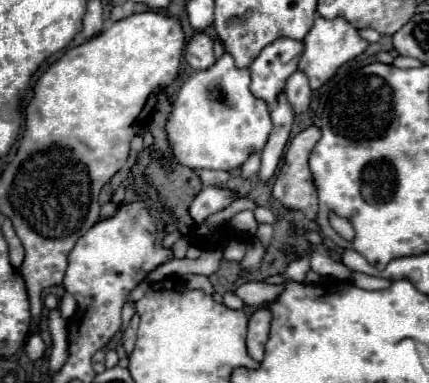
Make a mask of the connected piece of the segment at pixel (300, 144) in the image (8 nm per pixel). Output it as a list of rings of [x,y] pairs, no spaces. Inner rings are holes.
[[[315,125],[293,137],[273,187],[273,197],[277,201],[281,201],[287,209],[303,211],[309,219],[315,219],[317,215],[317,191],[307,159],[319,137],[321,131]]]

